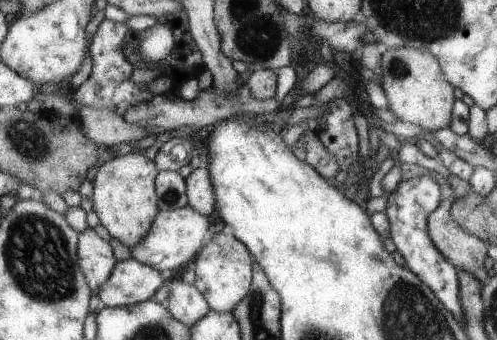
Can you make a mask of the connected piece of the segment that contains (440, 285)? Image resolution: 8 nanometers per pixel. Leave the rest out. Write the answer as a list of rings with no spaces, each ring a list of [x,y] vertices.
[[[427,175],[413,177],[407,181],[400,180],[387,197],[384,213],[390,225],[390,239],[405,260],[405,267],[429,286],[438,301],[462,324],[465,323],[465,317],[463,317],[458,271],[435,249],[434,243],[430,241],[430,235],[427,234],[427,217],[438,208],[441,203],[440,196],[438,183]]]

